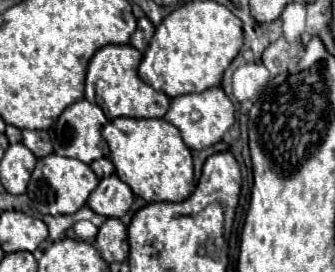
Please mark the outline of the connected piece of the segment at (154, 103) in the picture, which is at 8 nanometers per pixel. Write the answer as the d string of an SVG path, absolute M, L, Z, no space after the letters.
M105 45L89 61L85 78L85 99L99 105L109 119L115 117L163 117L169 109L169 97L143 83L137 75L143 55L131 45Z

